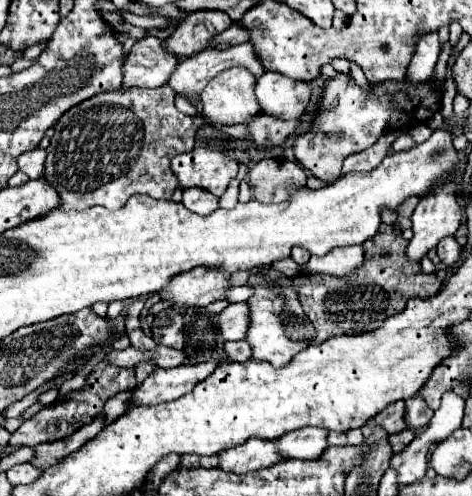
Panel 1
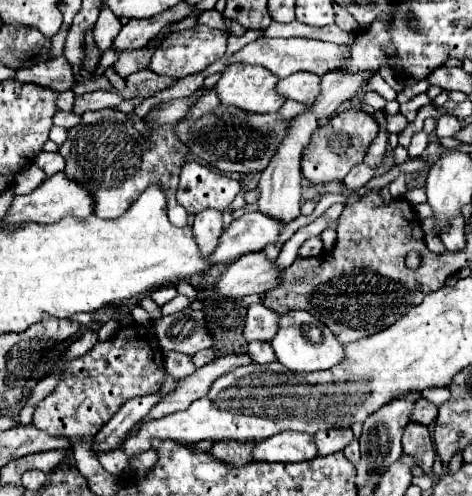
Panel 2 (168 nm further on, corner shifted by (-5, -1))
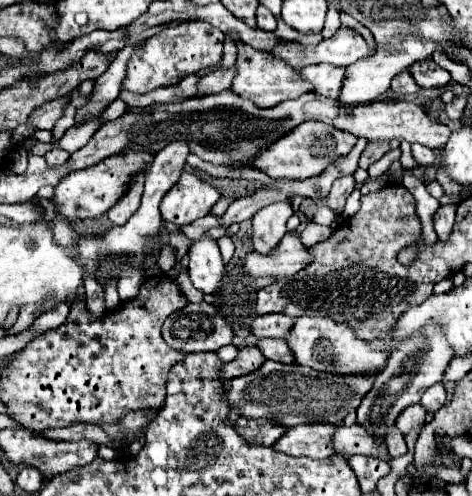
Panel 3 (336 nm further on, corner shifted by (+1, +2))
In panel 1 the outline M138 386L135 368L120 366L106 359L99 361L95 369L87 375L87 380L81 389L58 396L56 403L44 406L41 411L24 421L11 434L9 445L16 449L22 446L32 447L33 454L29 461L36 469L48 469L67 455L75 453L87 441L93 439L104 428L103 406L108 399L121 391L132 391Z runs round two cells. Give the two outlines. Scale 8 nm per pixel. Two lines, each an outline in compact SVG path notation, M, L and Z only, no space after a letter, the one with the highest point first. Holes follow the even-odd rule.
M106 359L99 361L95 369L87 375L87 380L81 389L58 396L56 403L44 406L41 411L33 415L28 421L24 421L17 430L11 434L9 445L16 449L22 446L36 447L41 443L60 441L78 432L83 425L90 424L95 417L103 412L103 406L108 399L121 391L132 391L138 386L135 368L120 366Z
M100 414L95 417L90 424L83 425L78 432L72 433L71 436L65 437L60 441L52 441L49 443L41 443L36 447L32 447L33 454L29 461L36 469L48 469L53 467L59 461L62 461L67 455L75 453L80 447L83 447L87 441L93 439L97 433L104 428L104 416Z

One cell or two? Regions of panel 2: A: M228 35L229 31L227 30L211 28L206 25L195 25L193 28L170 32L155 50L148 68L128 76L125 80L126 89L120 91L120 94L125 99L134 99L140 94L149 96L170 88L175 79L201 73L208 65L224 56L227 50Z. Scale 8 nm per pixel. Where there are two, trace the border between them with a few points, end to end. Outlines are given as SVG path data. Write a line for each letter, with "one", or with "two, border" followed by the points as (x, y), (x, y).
A: two, border (147, 68), (156, 73), (175, 78)

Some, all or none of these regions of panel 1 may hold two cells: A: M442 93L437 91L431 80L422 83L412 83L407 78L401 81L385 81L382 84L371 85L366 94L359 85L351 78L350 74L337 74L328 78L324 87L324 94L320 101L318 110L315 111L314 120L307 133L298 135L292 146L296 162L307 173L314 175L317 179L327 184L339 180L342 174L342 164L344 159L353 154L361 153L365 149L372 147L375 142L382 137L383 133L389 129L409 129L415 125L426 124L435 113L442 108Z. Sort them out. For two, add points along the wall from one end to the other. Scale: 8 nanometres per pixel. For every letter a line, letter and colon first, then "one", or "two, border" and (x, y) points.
A: one

